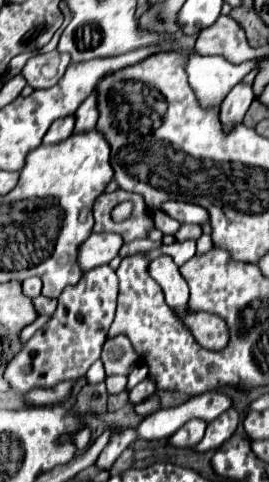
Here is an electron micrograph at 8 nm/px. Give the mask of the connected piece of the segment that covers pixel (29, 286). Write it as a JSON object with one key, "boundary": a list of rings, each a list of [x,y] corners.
{"boundary":[[[33,277],[33,279],[23,281],[21,287],[23,287],[23,293],[25,293],[27,297],[31,297],[31,299],[37,297],[37,295],[41,295],[41,279],[39,279],[39,277]]]}

